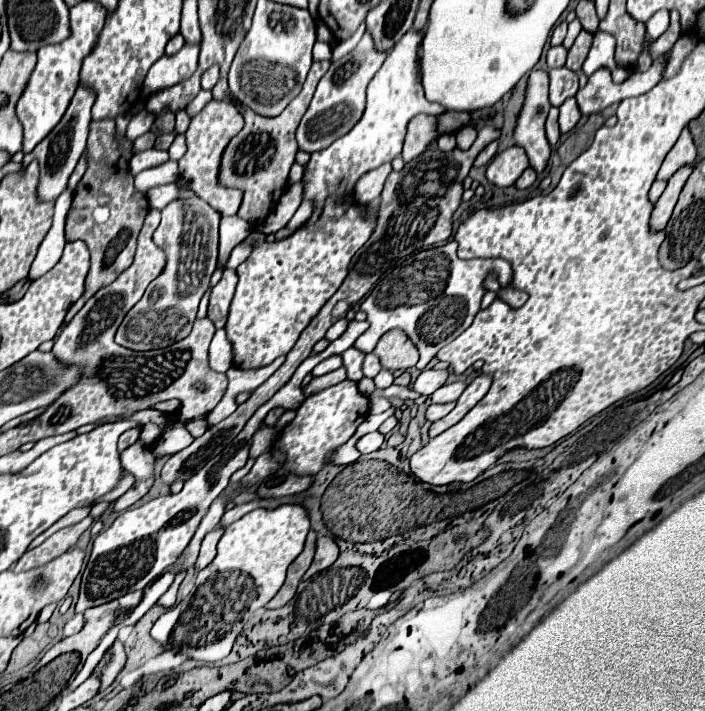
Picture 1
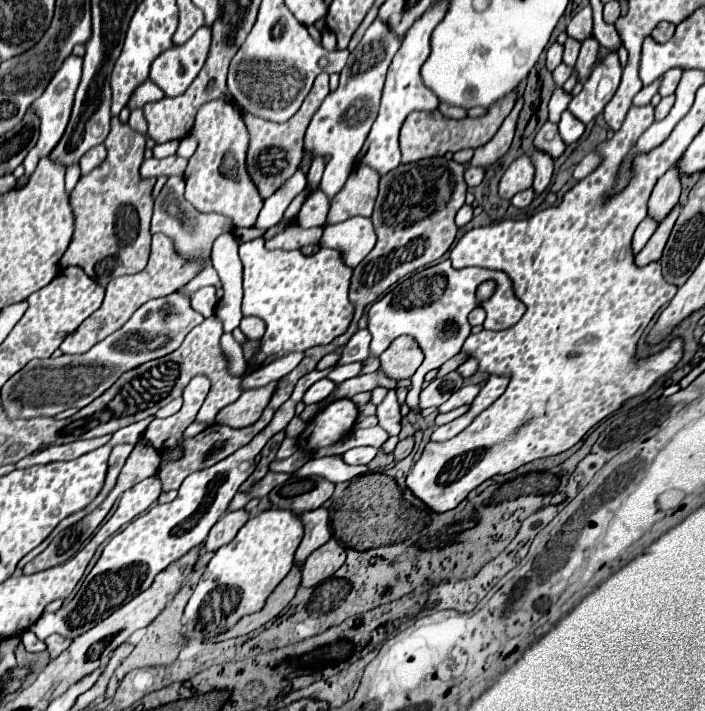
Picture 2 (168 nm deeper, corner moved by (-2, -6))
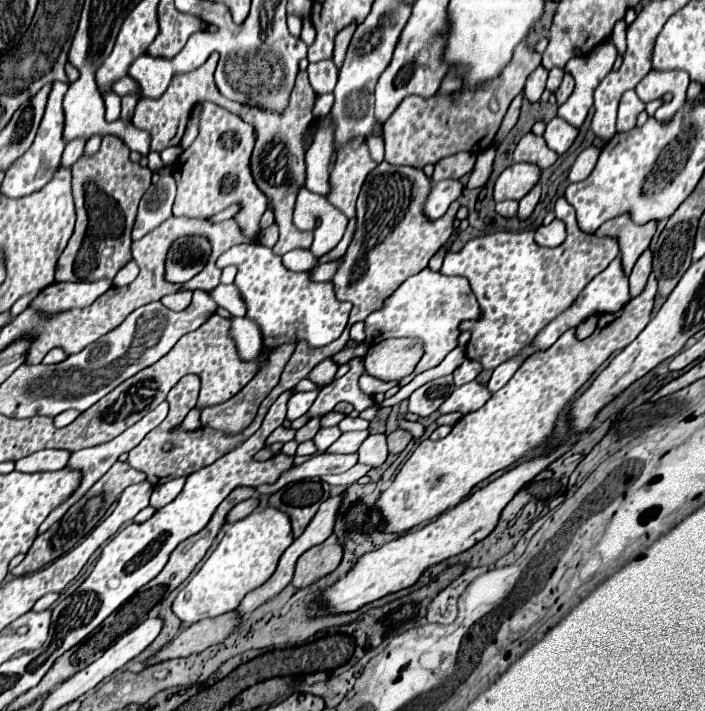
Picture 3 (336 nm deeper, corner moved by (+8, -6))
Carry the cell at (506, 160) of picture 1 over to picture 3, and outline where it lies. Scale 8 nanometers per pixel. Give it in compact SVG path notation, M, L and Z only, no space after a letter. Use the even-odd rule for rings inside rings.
M513 163L509 165L495 183L495 201L521 199L529 193L533 183L539 181L539 167L531 163Z

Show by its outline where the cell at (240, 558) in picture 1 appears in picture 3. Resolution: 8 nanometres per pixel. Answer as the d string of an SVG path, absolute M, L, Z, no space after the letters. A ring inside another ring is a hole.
M267 507L263 511L253 511L245 519L227 527L221 543L203 563L197 575L183 587L183 591L173 601L173 613L187 625L193 625L201 619L213 619L227 611L235 611L243 597L261 587L275 567L283 551L293 543L293 531L289 517L283 511Z

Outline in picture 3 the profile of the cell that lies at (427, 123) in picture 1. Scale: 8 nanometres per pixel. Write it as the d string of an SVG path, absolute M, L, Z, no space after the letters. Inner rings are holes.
M521 43L505 71L493 79L493 83L485 83L485 87L477 87L477 91L463 89L459 101L451 101L449 95L435 95L429 99L405 97L383 125L385 161L391 165L425 167L459 151L479 153L487 149L501 125L509 103L517 93L523 91L525 79L541 64L541 58L541 54L529 51L529 47Z

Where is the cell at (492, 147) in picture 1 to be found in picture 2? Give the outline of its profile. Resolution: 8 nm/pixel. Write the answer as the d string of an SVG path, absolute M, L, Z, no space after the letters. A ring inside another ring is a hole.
M467 167L467 171L465 171L465 183L467 183L467 187L469 189L477 187L483 181L483 175L485 175L485 171L481 167Z

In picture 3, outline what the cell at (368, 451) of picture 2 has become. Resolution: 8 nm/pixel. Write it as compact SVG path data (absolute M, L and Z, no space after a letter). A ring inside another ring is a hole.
M317 453L313 455L309 461L305 461L303 465L297 465L293 469L289 469L285 475L281 475L281 479L273 485L261 485L257 491L271 495L273 491L279 491L281 487L301 481L301 479L313 479L313 477L323 477L327 473L343 473L347 469L351 469L357 463L357 453L349 453L349 455L331 455L331 453Z

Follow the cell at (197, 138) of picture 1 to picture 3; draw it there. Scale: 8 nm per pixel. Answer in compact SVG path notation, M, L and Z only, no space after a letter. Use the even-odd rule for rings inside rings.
M201 103L199 109L199 135L197 139L179 155L171 167L171 175L177 181L177 197L173 205L175 217L195 217L207 219L215 213L203 211L223 211L231 205L241 205L239 213L233 217L245 237L257 237L259 219L267 209L267 199L255 185L249 169L249 157L253 151L255 135L253 127L233 115L231 111L215 105Z

